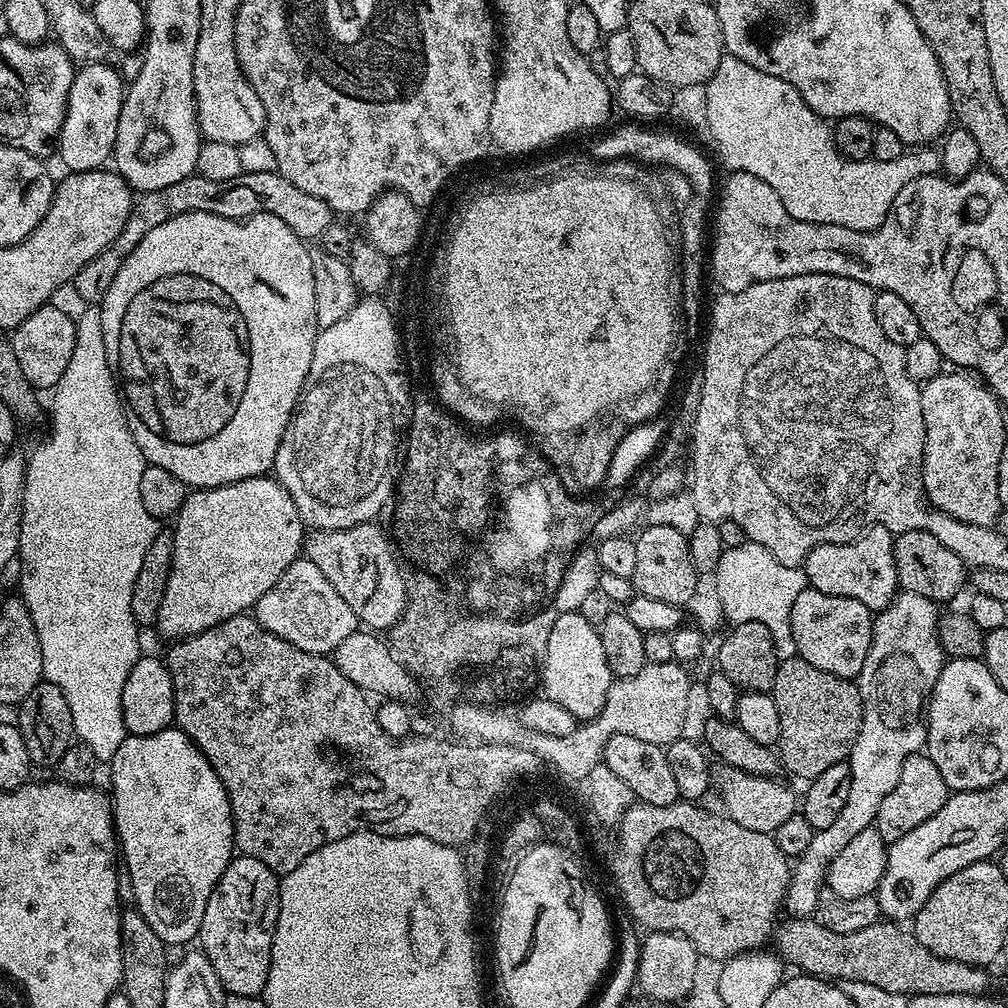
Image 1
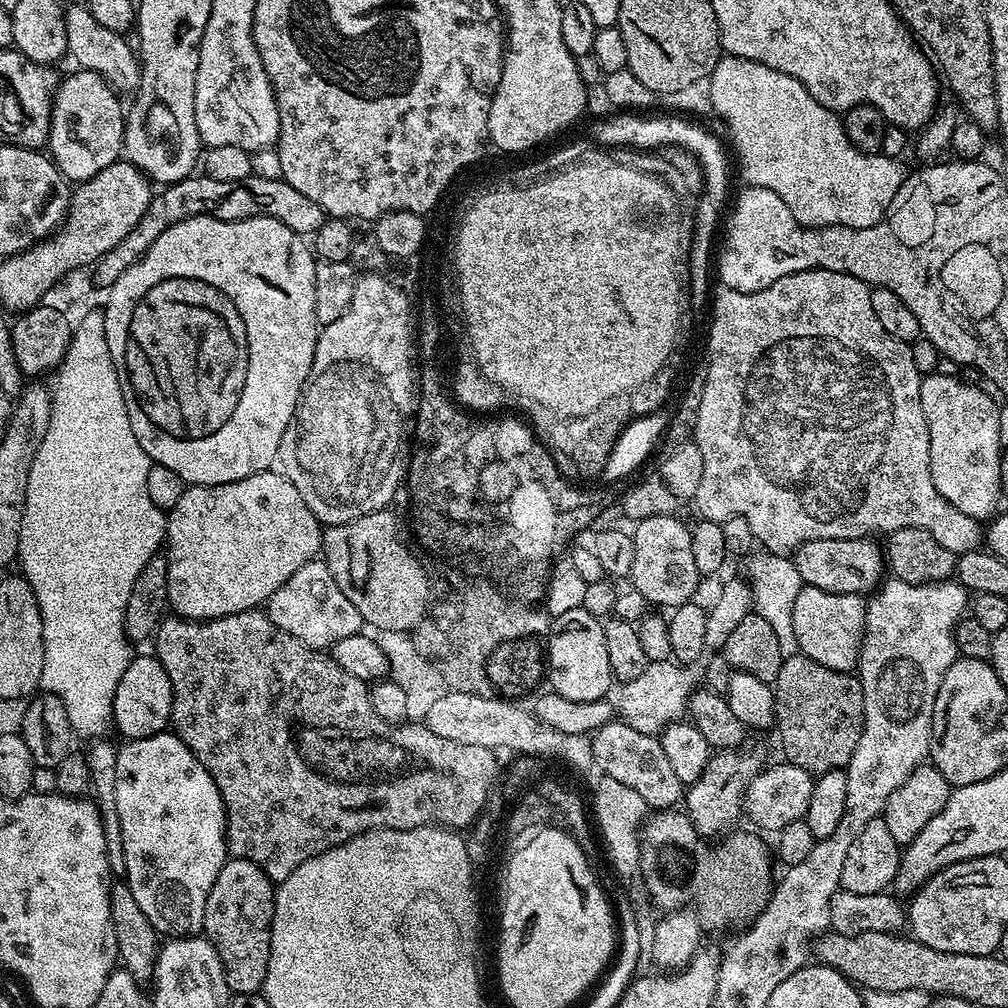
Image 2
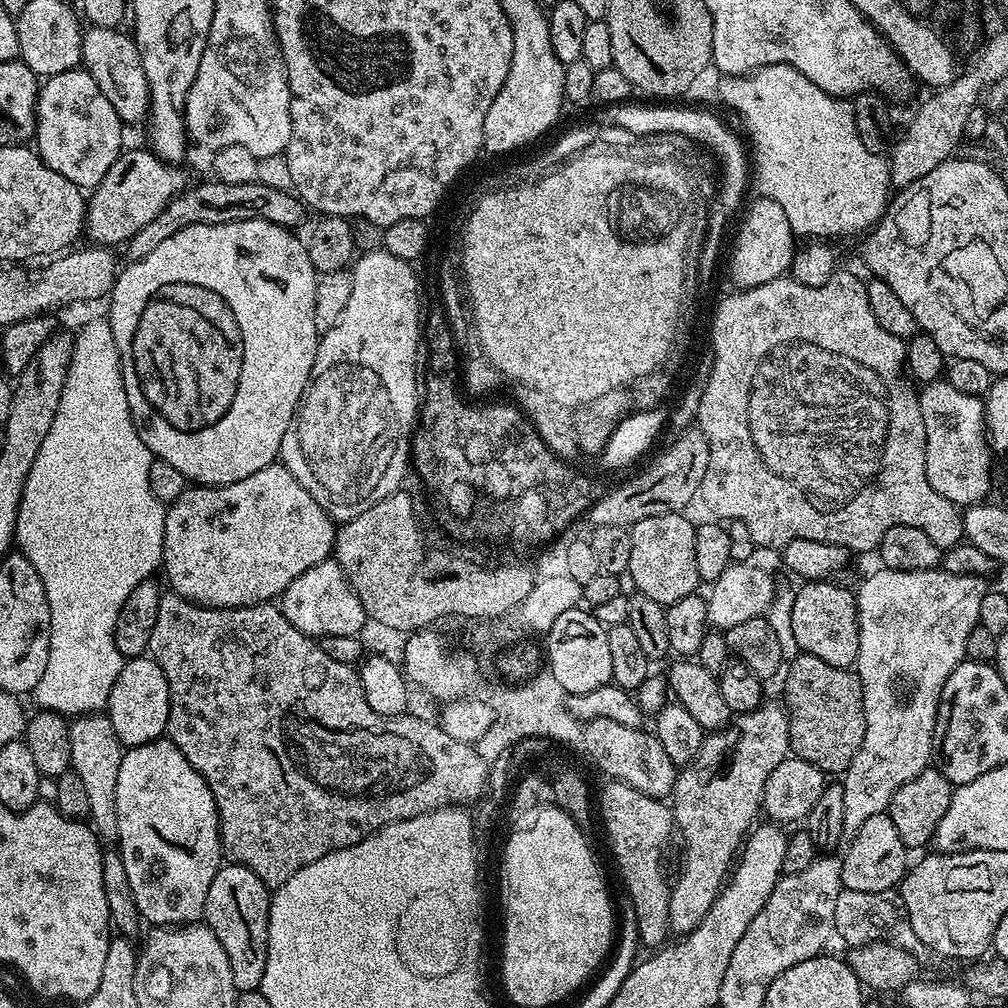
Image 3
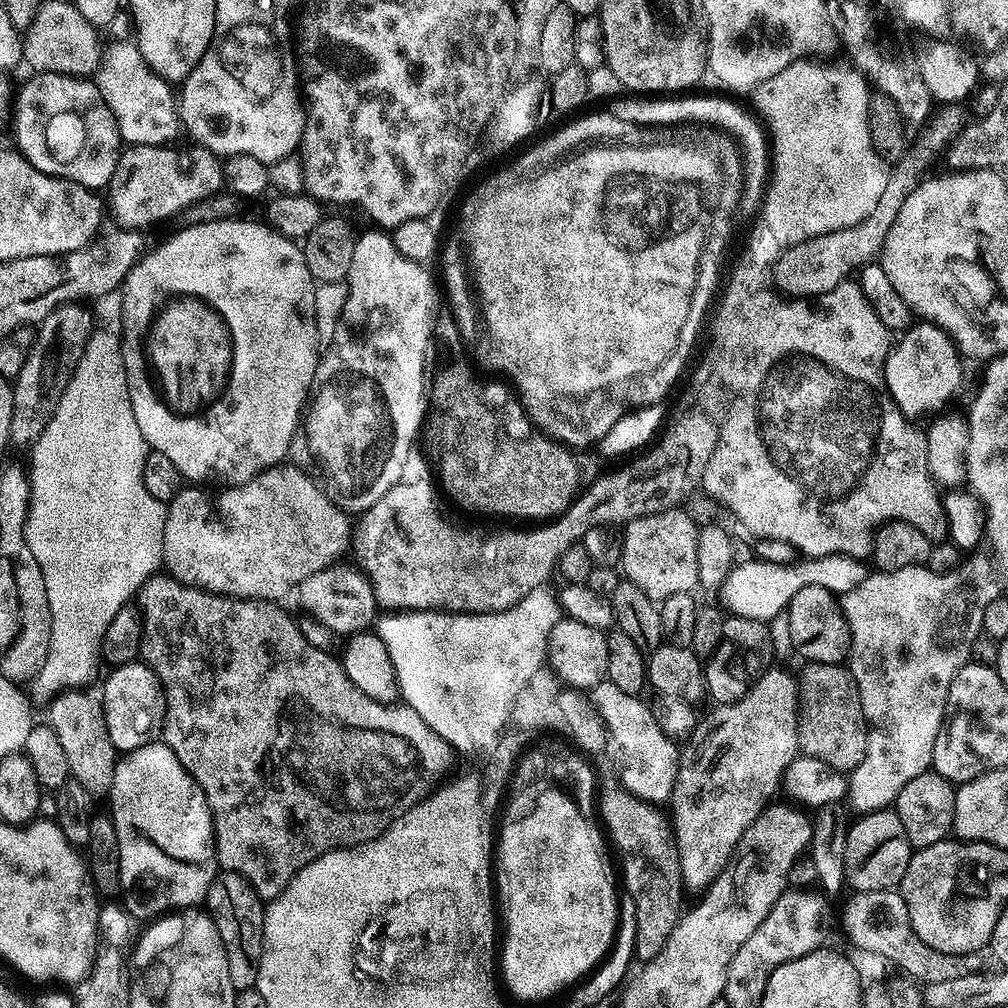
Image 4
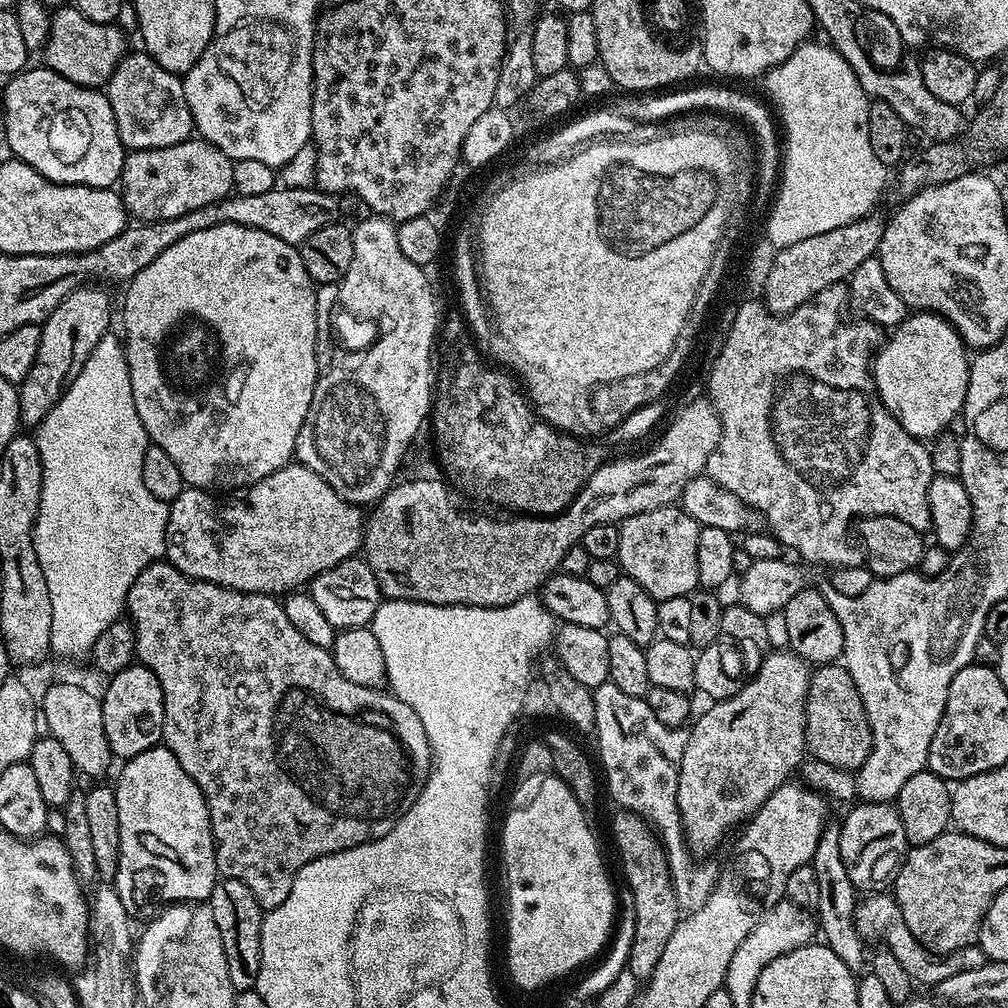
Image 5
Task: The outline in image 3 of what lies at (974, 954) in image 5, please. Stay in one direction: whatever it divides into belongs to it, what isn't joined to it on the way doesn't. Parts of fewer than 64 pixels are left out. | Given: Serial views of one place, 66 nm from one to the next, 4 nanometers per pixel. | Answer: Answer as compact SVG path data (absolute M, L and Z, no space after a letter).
M849 888L841 890L838 894L838 902L834 902L835 935L841 936L852 948L860 948L863 944L870 942L886 942L890 946L898 946L898 950L904 950L914 957L927 957L929 955L928 947L922 942L922 938L918 938L918 934L914 934L914 926L910 926L910 918L907 912L895 899L892 901L890 897L891 895L882 892L863 892Z

